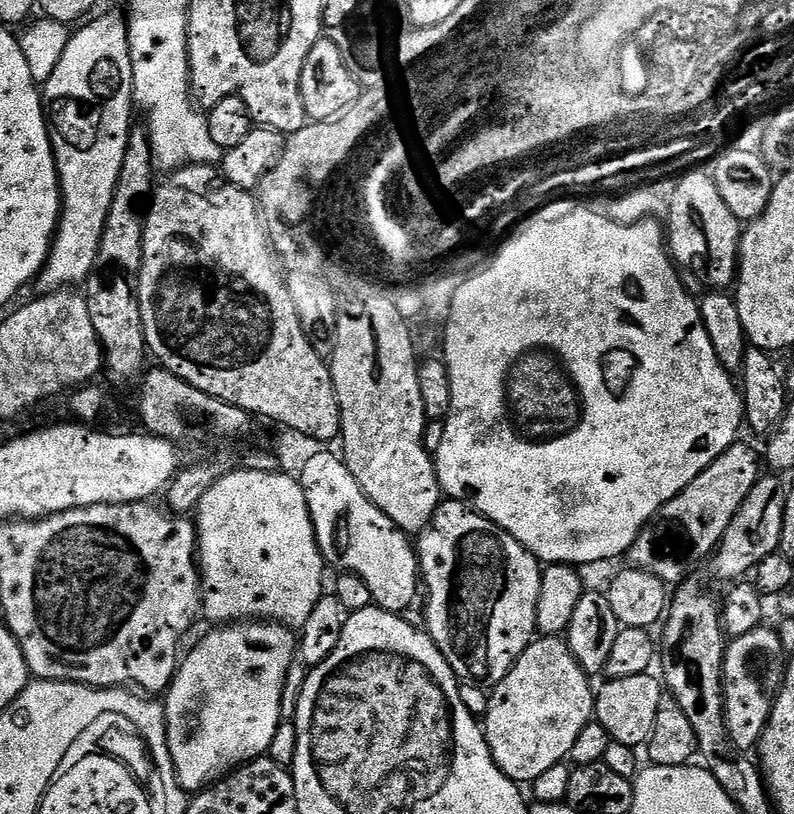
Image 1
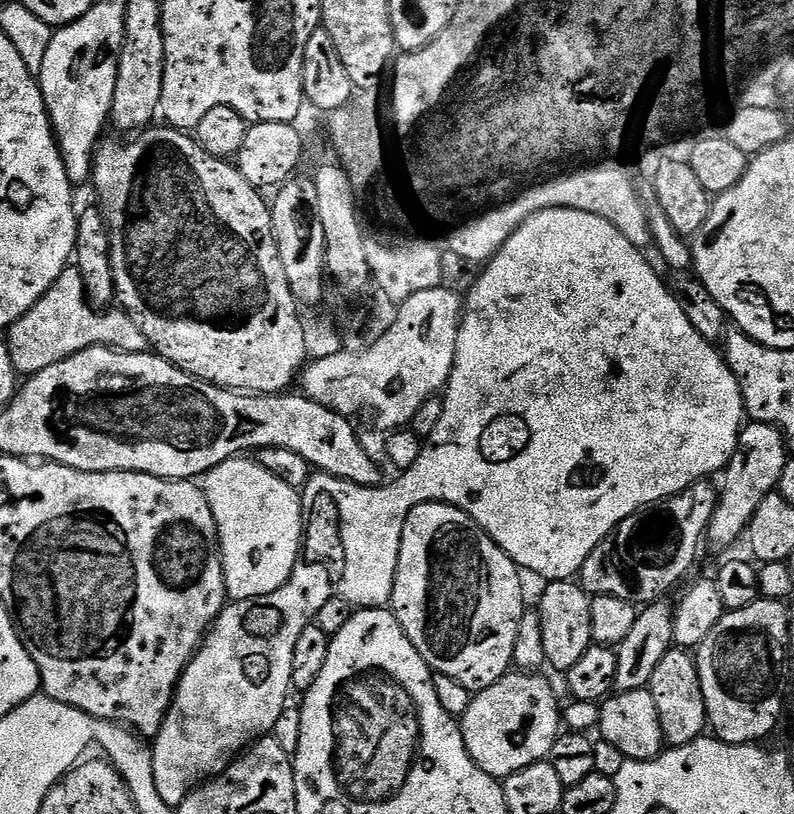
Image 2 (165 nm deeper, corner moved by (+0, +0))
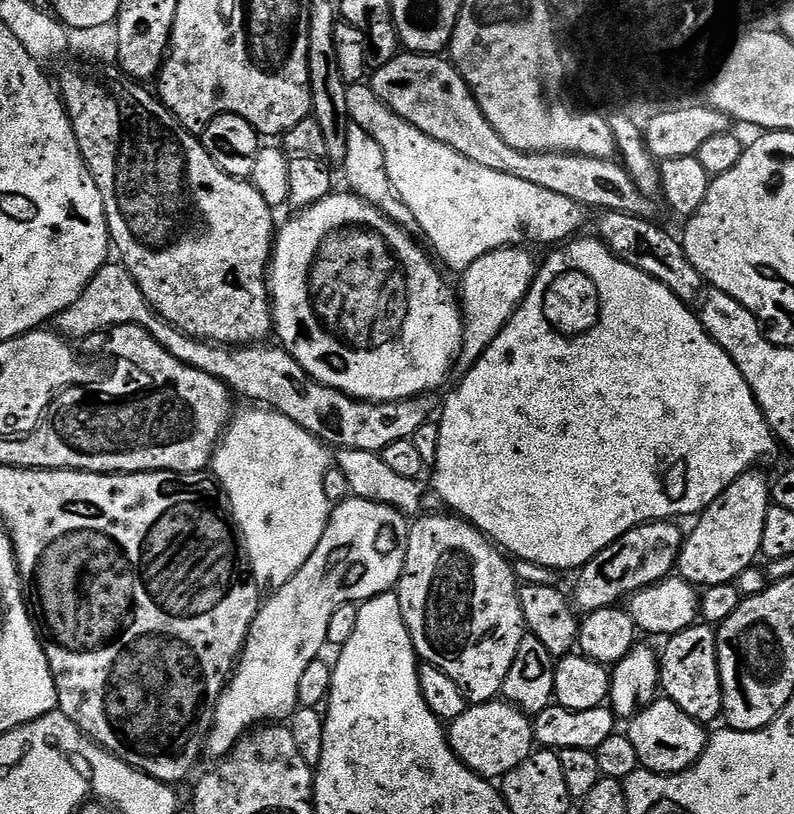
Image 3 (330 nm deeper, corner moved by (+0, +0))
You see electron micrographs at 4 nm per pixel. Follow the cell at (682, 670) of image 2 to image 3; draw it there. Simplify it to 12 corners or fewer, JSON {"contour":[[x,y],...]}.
{"contour":[[716,628],[667,637],[660,692],[699,724],[721,719]]}

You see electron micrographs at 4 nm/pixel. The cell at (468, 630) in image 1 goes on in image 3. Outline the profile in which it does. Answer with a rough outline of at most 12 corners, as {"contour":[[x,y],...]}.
{"contour":[[455,515],[408,530],[394,589],[423,663],[497,699],[526,635],[505,553]]}

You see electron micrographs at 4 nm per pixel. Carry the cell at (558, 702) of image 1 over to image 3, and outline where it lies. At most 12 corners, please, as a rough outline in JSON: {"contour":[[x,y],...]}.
{"contour":[[497,698],[447,725],[471,772],[503,778],[534,751],[534,724]]}

